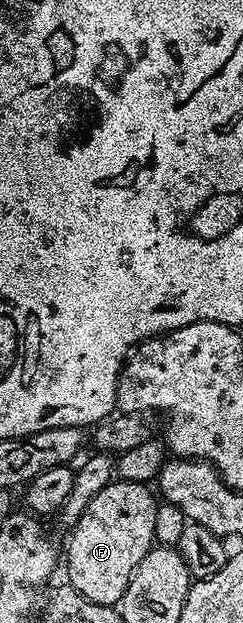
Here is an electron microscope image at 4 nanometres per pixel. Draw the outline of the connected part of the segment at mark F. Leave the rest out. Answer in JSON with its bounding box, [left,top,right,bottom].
[68,480,159,605]

